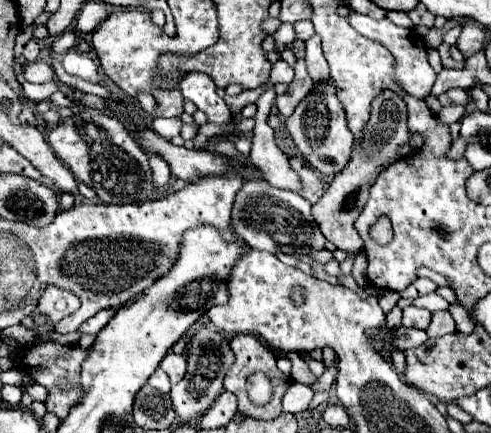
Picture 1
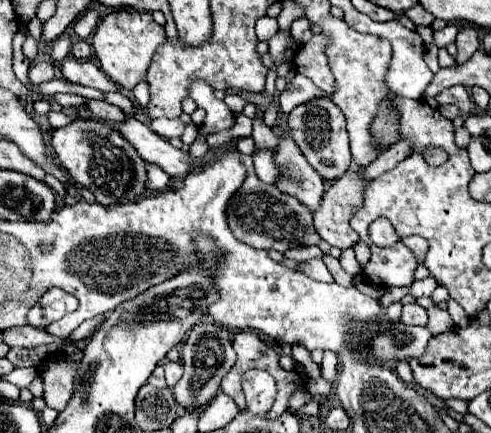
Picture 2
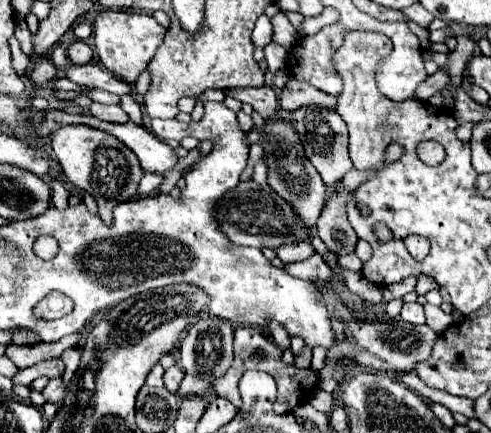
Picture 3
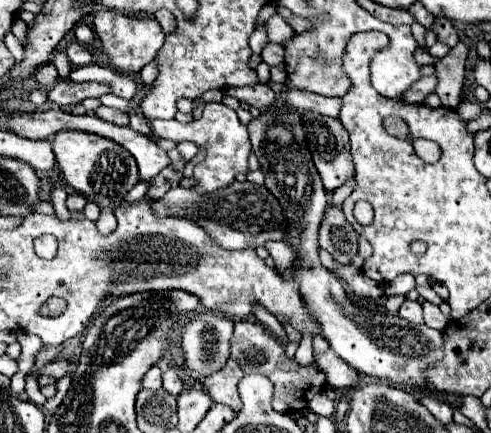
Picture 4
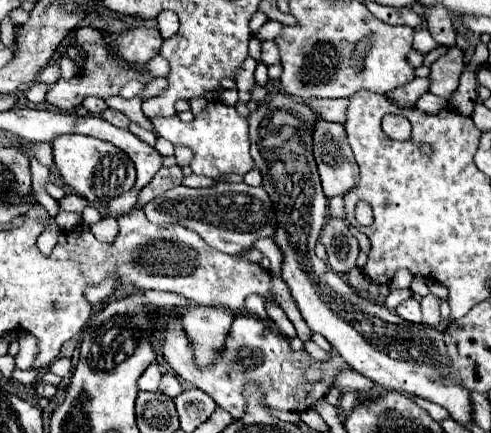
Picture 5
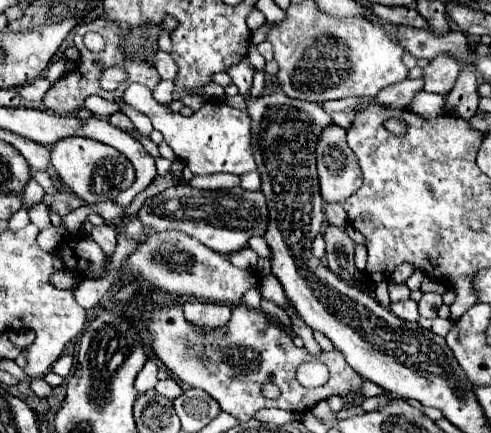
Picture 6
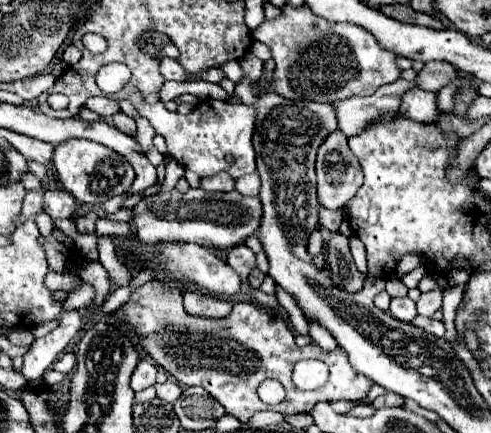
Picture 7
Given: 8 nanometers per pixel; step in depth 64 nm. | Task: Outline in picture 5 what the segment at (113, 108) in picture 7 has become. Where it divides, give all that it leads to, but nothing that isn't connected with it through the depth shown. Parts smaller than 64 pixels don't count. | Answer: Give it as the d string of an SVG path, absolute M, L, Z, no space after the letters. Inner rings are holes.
M96 96L86 98L86 100L84 100L84 106L86 106L86 108L88 108L88 112L90 112L90 114L94 114L94 116L96 116L96 114L102 114L102 112L104 112L104 108L108 108L108 106L104 104L104 100L102 100L102 98L96 98Z

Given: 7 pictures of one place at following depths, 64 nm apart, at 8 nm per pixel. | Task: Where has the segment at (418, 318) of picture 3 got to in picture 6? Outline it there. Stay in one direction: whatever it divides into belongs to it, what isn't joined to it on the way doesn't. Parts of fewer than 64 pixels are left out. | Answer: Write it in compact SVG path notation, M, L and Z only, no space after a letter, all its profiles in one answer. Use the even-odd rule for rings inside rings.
M402 300L402 302L396 302L396 304L390 304L390 310L398 316L398 318L402 318L402 320L406 320L406 322L418 322L418 304L414 302L414 300Z

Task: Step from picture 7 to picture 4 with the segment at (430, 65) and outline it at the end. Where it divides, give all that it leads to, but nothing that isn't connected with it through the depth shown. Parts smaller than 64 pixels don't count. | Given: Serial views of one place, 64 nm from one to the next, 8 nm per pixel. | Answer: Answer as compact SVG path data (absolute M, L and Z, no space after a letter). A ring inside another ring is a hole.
M458 42L444 58L440 58L434 68L436 68L436 94L440 96L442 104L446 108L458 108L460 96L462 96L462 84L464 84L464 64L466 64L468 48L466 44Z

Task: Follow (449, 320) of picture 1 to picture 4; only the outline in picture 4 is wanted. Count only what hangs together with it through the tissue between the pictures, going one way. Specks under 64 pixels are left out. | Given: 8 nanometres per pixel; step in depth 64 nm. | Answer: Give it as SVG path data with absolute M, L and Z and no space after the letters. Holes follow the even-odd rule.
M424 300L424 302L422 302L422 306L424 306L424 322L426 322L430 328L444 330L450 318L448 318L448 316L444 316L436 304L430 304L430 302L426 302L426 300Z

